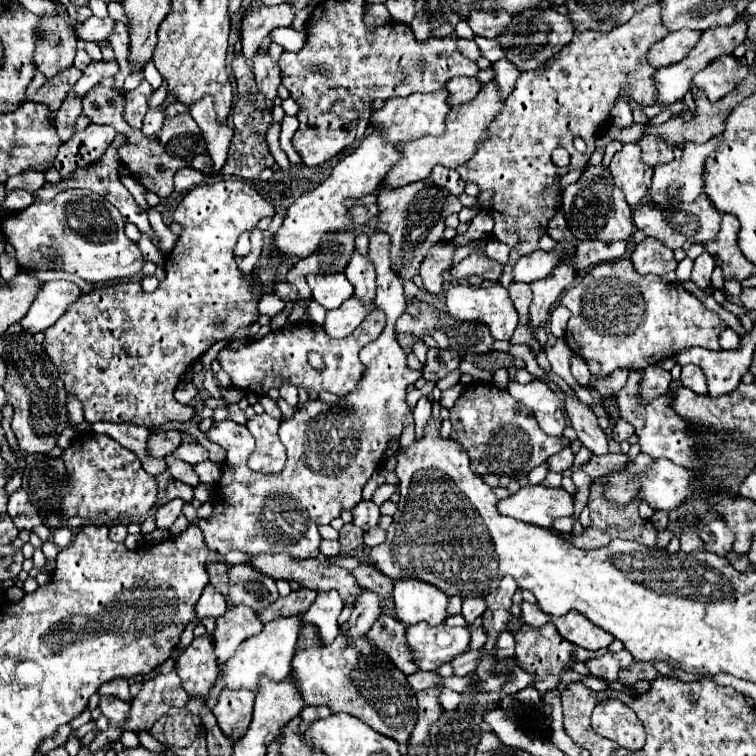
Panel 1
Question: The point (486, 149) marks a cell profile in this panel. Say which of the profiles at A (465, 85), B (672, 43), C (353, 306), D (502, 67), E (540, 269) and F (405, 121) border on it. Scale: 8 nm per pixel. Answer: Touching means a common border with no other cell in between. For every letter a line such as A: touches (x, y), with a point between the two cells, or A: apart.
A: apart
B: touches (651, 47)
C: apart
D: touches (514, 85)
E: touches (524, 255)
F: apart

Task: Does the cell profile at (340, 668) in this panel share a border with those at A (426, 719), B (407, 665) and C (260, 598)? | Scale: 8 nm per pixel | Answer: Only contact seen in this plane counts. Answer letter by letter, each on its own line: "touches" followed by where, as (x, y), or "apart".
A: touches (416, 718)
B: touches (386, 654)
C: apart

